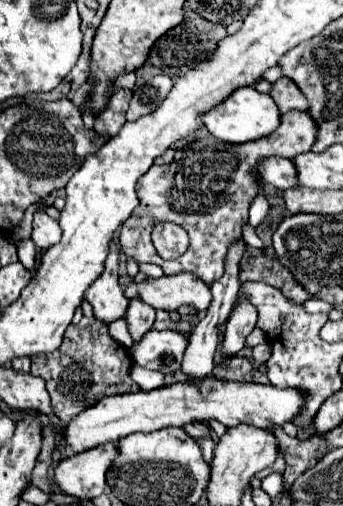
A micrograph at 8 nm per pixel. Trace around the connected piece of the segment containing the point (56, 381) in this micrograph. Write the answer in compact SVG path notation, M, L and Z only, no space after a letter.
M83 300L81 308L81 322L71 324L65 330L59 350L31 358L31 374L41 376L47 382L53 412L61 418L63 424L69 424L77 414L95 406L95 402L105 396L139 390L139 386L135 386L135 380L131 378L131 358L127 348L109 336L109 326L95 318L89 302Z

